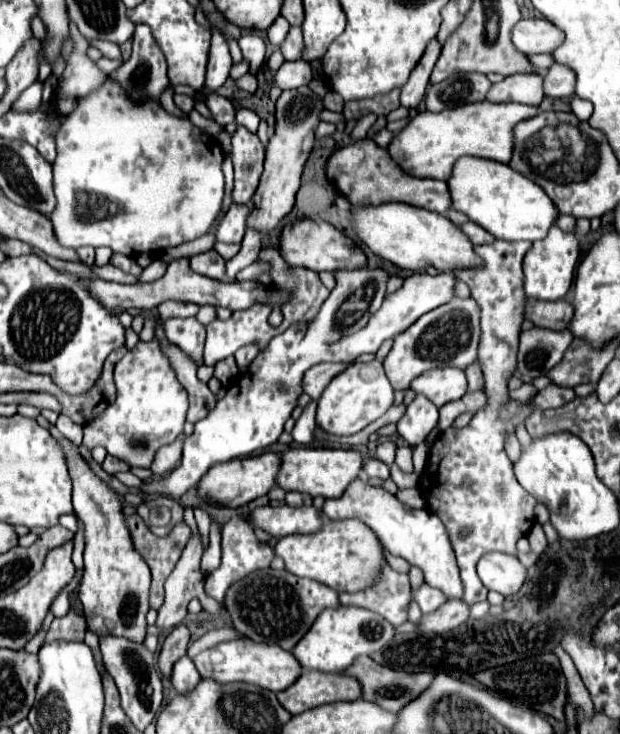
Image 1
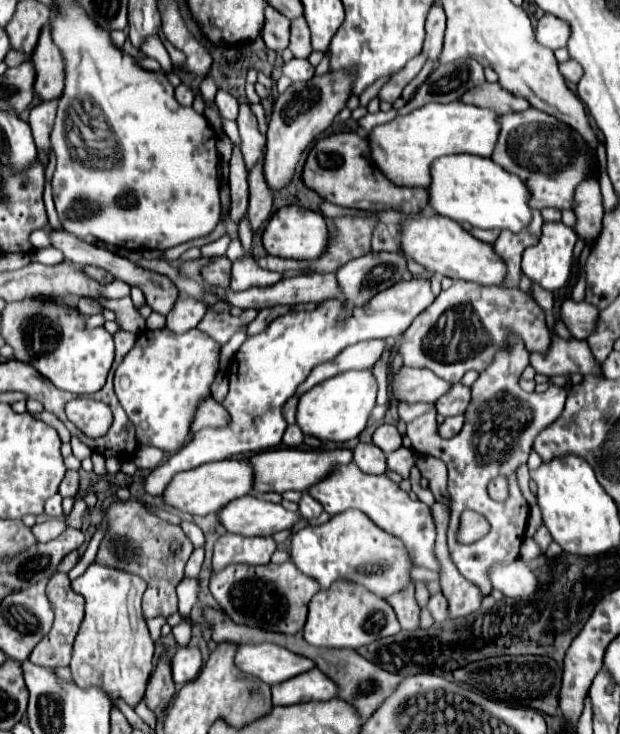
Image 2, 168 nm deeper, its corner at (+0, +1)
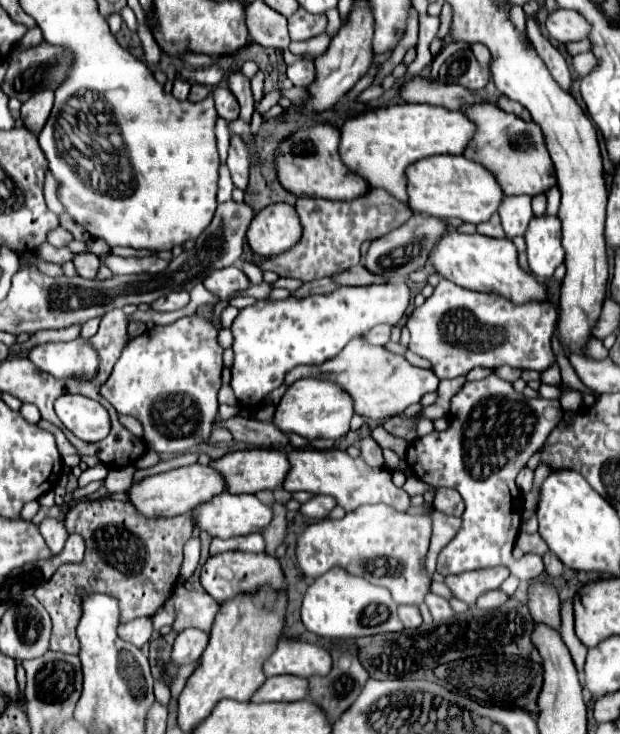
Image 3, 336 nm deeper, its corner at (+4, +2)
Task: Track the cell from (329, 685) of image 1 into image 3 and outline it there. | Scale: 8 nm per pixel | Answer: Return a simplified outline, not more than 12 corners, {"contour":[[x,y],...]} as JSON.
{"contour":[[296,675],[268,677],[254,693],[254,703],[302,701],[308,679]]}

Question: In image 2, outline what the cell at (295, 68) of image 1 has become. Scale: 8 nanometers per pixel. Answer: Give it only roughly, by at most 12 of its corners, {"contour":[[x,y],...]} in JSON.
{"contour":[[308,60],[284,64],[284,74],[294,82],[306,82],[314,76]]}

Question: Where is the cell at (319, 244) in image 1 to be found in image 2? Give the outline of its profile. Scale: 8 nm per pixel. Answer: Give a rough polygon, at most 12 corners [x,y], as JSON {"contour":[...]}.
{"contour":[[280,208],[262,232],[270,256],[318,258],[324,216]]}

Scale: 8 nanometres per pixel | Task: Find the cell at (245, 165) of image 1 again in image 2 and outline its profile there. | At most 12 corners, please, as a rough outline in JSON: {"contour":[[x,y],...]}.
{"contour":[[240,104],[238,130],[248,170],[260,158],[266,138],[250,104]]}

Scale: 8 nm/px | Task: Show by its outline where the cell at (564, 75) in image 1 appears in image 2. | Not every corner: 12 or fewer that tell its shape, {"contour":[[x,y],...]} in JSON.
{"contour":[[572,60],[560,64],[566,80],[578,82],[584,74],[582,66]]}

